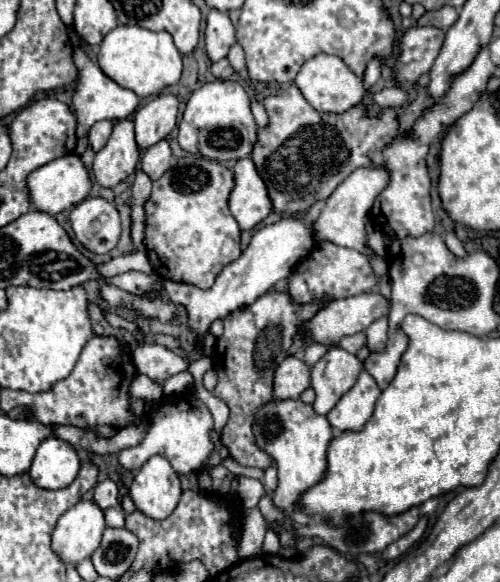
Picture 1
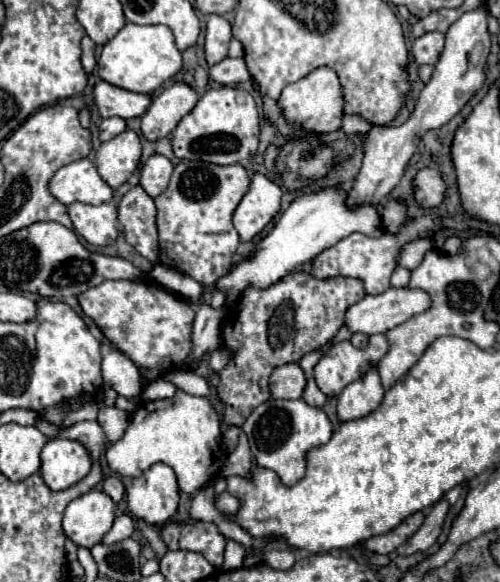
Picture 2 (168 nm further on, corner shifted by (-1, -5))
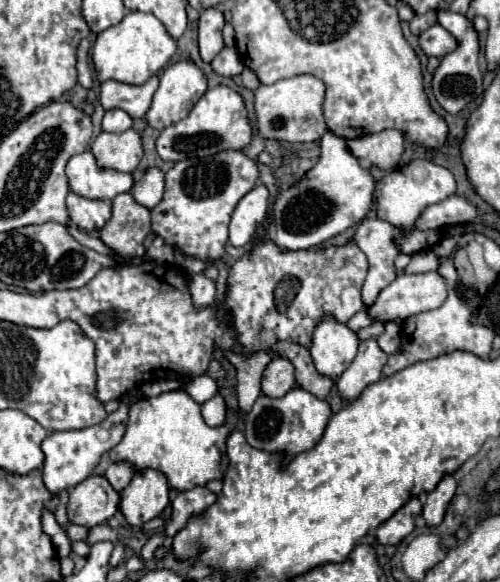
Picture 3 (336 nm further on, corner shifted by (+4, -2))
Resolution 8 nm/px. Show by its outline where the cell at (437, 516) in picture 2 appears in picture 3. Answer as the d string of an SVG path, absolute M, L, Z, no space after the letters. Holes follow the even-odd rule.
M452 474L444 476L438 482L436 490L428 492L426 504L424 504L424 512L422 512L422 516L424 516L428 526L438 526L442 522L444 512L446 512L450 500L454 498L454 492L456 492L456 480L454 480Z

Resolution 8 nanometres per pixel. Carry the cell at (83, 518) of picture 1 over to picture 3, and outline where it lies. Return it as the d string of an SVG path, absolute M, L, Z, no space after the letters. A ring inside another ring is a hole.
M92 474L70 490L68 520L86 528L106 524L118 510L120 494L104 476Z

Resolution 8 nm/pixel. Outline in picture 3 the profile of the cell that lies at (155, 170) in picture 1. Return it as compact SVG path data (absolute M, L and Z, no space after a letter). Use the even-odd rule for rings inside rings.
M158 168L148 170L142 180L138 180L132 188L132 196L138 204L146 206L148 210L152 210L164 194L164 172Z

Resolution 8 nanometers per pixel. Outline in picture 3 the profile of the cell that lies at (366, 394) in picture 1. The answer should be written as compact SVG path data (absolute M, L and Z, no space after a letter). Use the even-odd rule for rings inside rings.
M364 340L358 346L354 362L338 378L338 392L344 400L354 400L362 394L368 384L374 384L382 376L382 366L388 360L388 354L380 350L376 340Z

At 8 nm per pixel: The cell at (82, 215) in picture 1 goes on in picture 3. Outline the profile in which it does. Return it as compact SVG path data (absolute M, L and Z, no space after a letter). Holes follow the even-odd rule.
M74 192L66 198L70 220L84 232L100 230L112 216L112 204L108 200L88 200Z

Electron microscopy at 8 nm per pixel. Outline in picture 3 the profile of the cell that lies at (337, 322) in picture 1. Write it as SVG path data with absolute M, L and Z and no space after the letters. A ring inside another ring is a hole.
M424 272L424 274L398 274L396 280L386 286L378 300L368 308L370 316L380 320L380 322L390 322L390 320L404 320L412 314L420 314L420 312L426 312L426 310L434 310L434 308L440 308L446 300L448 292L446 292L446 286L444 286L444 278L440 278L438 272Z

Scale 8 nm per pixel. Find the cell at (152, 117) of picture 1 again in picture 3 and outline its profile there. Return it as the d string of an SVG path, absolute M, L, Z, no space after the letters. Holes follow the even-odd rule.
M178 60L174 64L170 64L160 74L160 86L158 86L154 100L152 100L152 106L146 114L148 124L156 130L164 130L166 126L170 126L174 122L180 122L180 118L188 116L192 106L202 98L202 94L206 90L208 90L208 80L204 76L204 72L192 60Z

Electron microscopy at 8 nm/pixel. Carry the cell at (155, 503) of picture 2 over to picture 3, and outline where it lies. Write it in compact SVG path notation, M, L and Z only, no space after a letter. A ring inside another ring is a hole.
M138 470L132 482L122 490L120 510L126 522L134 528L162 514L170 504L170 486L160 470Z

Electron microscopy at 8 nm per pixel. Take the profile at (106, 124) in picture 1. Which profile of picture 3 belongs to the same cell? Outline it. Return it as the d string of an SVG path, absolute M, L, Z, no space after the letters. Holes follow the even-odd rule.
M108 110L102 120L102 130L106 132L124 132L132 128L132 118L124 110Z

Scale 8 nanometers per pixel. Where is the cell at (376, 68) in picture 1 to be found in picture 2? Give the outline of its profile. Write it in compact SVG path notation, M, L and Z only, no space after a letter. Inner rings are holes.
M344 115L342 129L347 135L367 133L372 124L361 118L359 115Z

